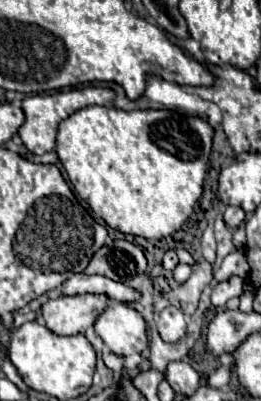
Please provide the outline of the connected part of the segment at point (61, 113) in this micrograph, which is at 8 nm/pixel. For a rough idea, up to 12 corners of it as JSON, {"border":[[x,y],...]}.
{"border":[[101,86],[32,94],[19,136],[33,154],[55,148],[57,126],[93,104],[113,104]]}

